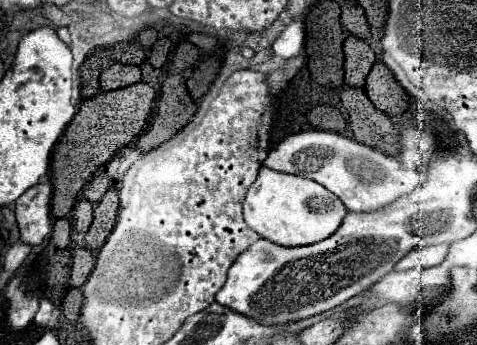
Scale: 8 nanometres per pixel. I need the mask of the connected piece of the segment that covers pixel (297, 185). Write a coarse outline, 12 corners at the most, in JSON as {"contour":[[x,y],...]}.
{"contour":[[260,168],[244,220],[262,238],[304,246],[348,210],[302,176]]}

